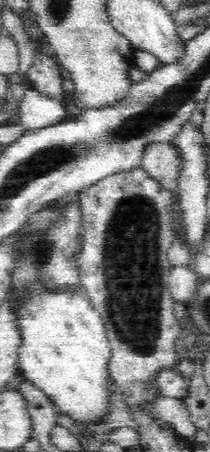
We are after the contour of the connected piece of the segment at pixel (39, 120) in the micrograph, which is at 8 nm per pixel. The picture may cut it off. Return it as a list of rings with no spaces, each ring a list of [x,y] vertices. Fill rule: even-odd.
[[[33,88],[26,90],[19,113],[18,124],[31,132],[59,123],[65,117],[64,108],[54,96],[43,94]]]

